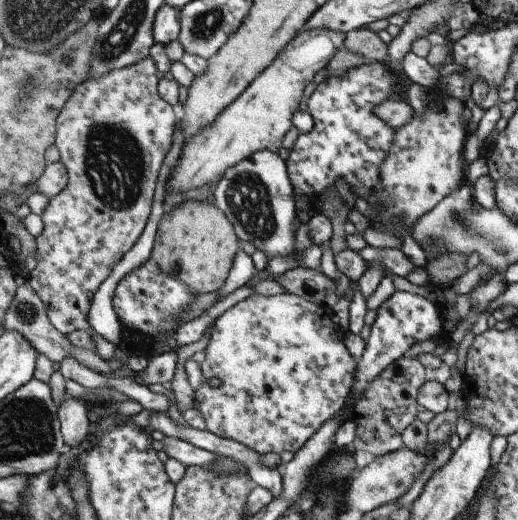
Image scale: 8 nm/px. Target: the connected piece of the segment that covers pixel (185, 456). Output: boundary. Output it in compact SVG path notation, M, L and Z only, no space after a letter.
M165 436L161 441L162 445L164 445L164 455L176 459L178 463L182 463L186 467L194 465L211 470L212 461L216 457L220 457L219 454L210 453L199 447L194 447L194 445L190 445L190 443L186 443L185 441L171 438L170 436Z

